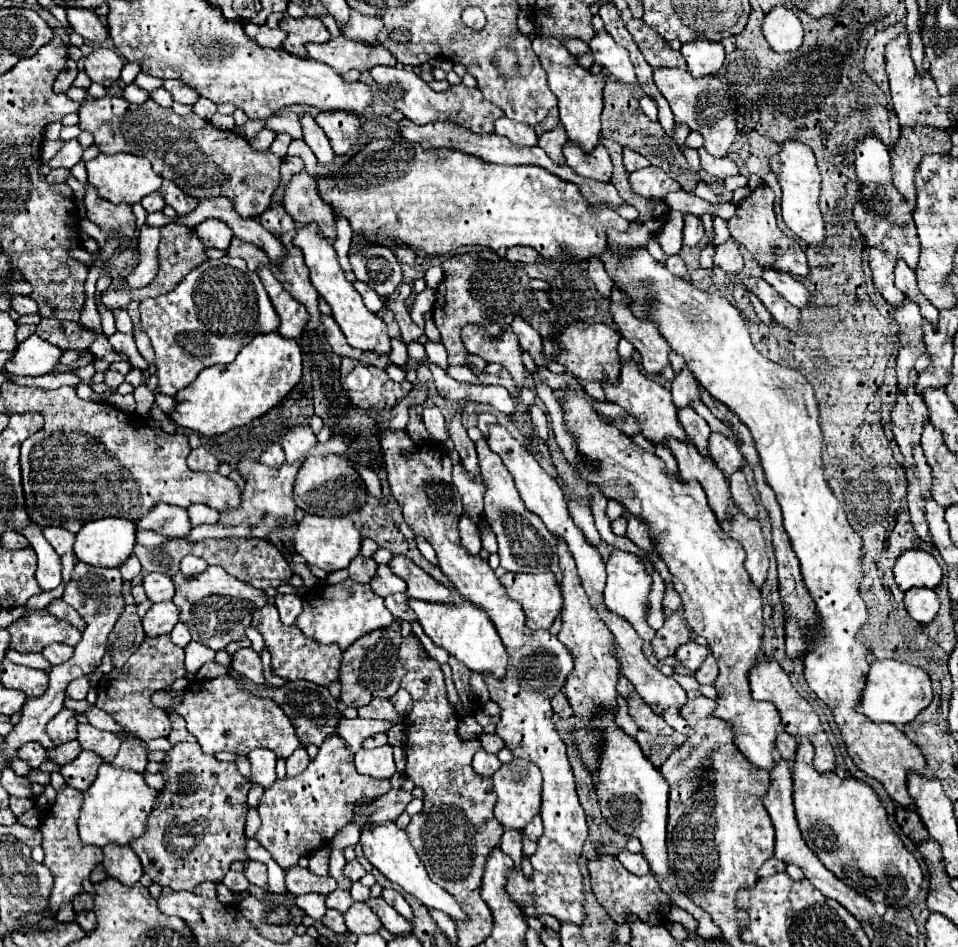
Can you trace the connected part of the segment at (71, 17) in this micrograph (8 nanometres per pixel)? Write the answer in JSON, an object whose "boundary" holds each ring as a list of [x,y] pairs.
{"boundary":[[[67,10],[67,20],[69,20],[69,26],[79,34],[83,36],[85,40],[91,40],[91,42],[103,42],[105,38],[109,38],[109,32],[107,28],[101,24],[101,20],[89,12],[89,10]]]}

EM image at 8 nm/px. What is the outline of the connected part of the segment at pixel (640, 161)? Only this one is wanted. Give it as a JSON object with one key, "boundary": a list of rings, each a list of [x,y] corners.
{"boundary":[[[631,148],[623,150],[623,162],[625,162],[627,172],[635,172],[635,170],[639,170],[639,168],[647,168],[647,166],[649,166],[649,160],[645,160],[641,154],[633,152]]]}

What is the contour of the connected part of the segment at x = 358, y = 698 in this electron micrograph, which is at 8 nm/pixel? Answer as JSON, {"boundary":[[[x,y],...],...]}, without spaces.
{"boundary":[[[395,620],[387,628],[373,630],[365,636],[361,636],[353,646],[349,646],[343,652],[343,664],[341,664],[341,702],[345,706],[361,708],[369,704],[373,698],[391,698],[401,684],[401,678],[405,676],[405,668],[399,660],[399,646],[401,646],[401,624]]]}

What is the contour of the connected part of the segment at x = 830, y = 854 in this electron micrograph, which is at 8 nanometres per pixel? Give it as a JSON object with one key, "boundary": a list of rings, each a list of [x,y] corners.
{"boundary":[[[797,738],[797,752],[793,760],[793,806],[799,830],[807,846],[813,848],[815,856],[823,862],[823,866],[847,886],[857,890],[861,896],[867,896],[873,904],[881,902],[893,908],[909,906],[917,898],[923,882],[919,862],[915,860],[913,852],[905,848],[901,838],[893,832],[887,820],[887,812],[881,806],[873,788],[851,774],[839,776],[837,772],[817,772],[813,768],[813,746],[807,742],[807,738]]]}

